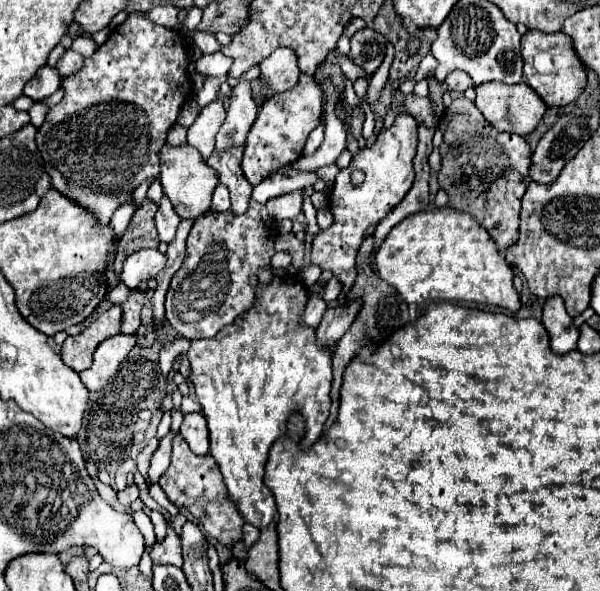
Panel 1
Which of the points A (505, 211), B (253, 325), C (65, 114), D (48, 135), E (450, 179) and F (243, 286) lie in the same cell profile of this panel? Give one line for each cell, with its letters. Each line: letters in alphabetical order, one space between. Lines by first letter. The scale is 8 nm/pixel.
A E
B
C D
F

